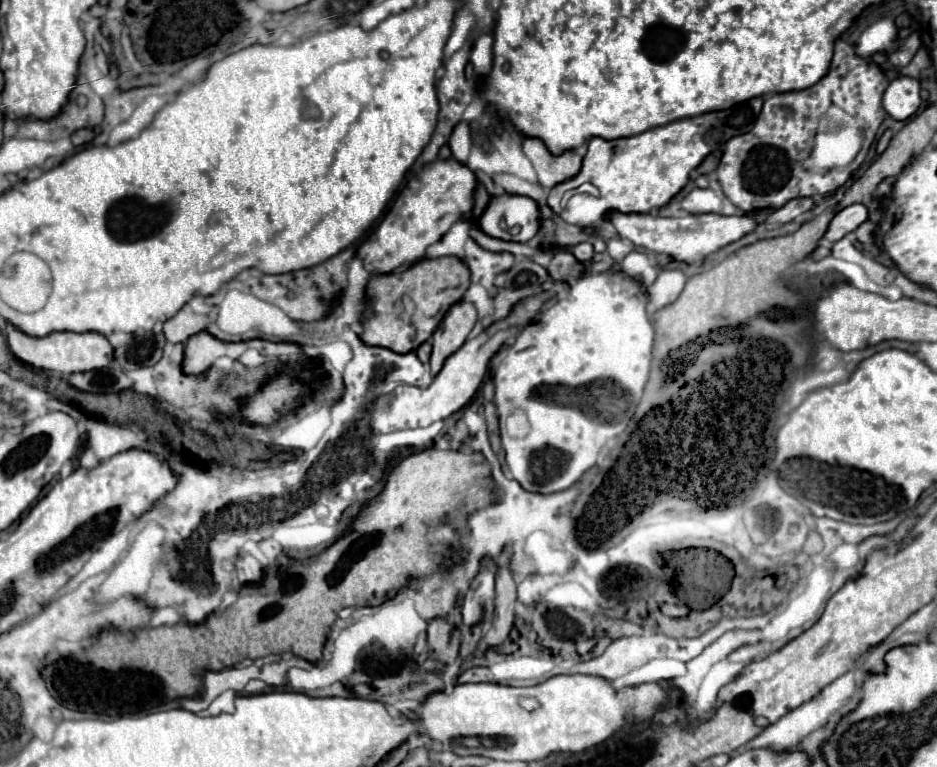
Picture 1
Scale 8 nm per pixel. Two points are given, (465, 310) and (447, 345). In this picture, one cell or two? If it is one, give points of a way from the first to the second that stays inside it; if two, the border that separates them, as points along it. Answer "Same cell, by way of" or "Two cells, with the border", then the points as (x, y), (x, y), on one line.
Same cell, by way of (470, 321), (445, 341)

